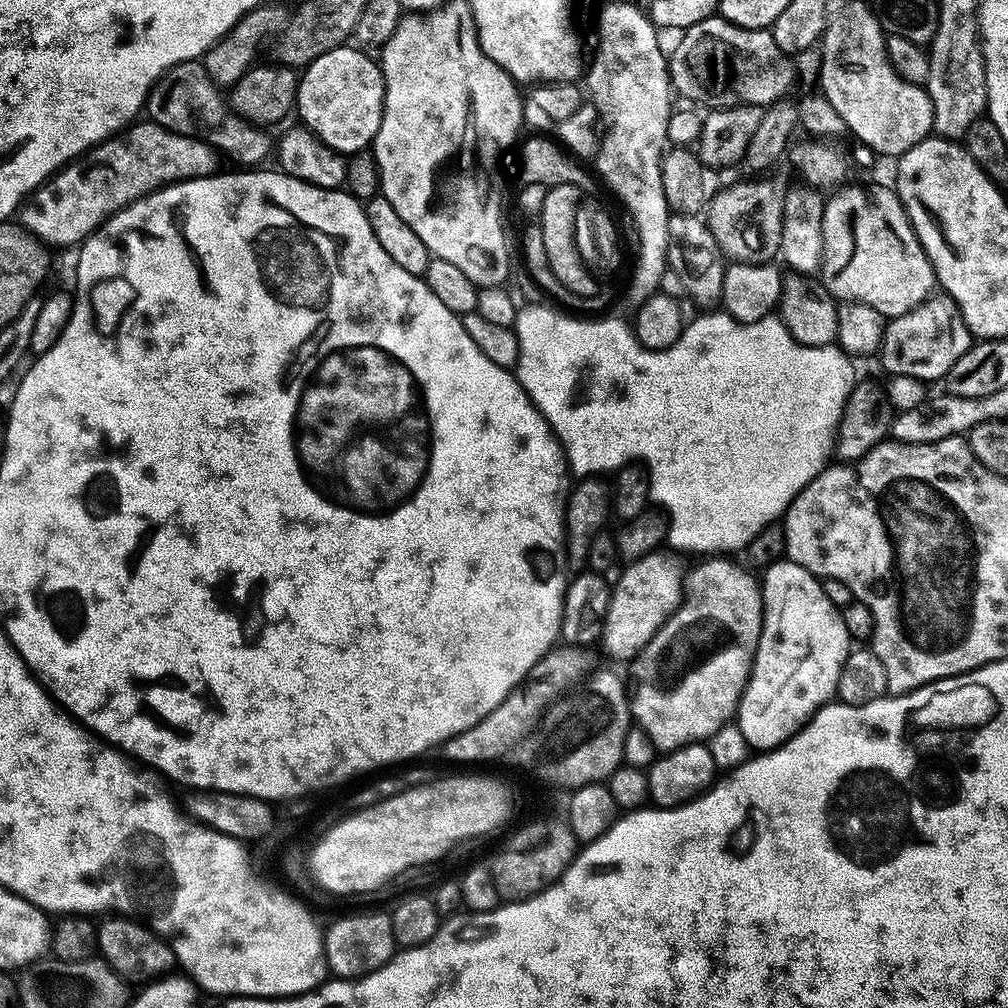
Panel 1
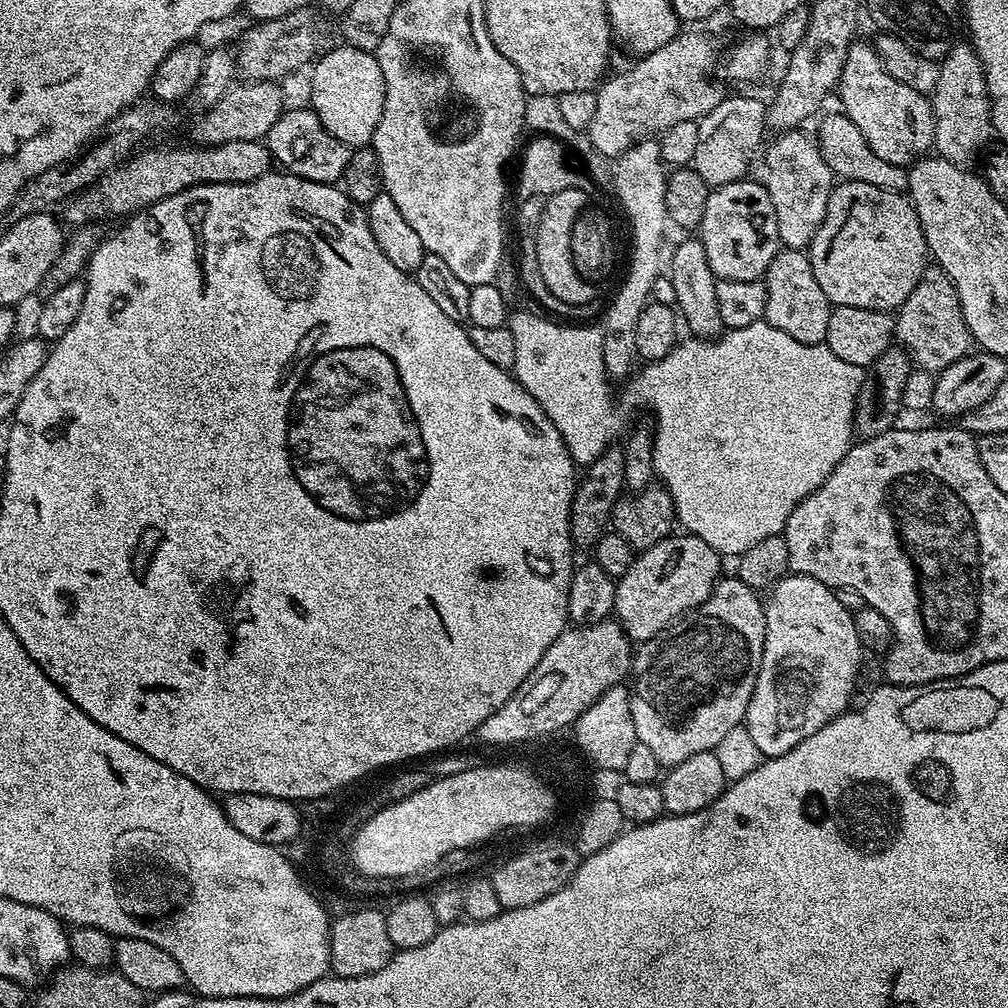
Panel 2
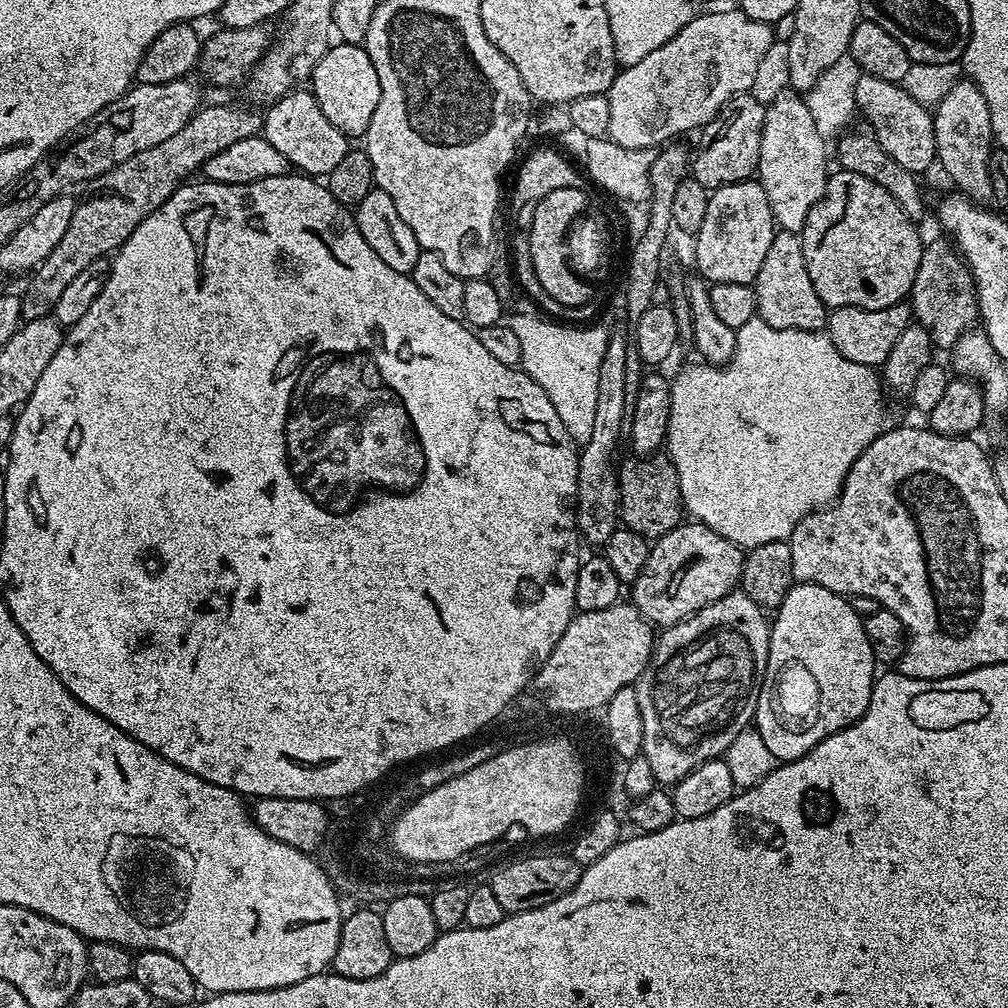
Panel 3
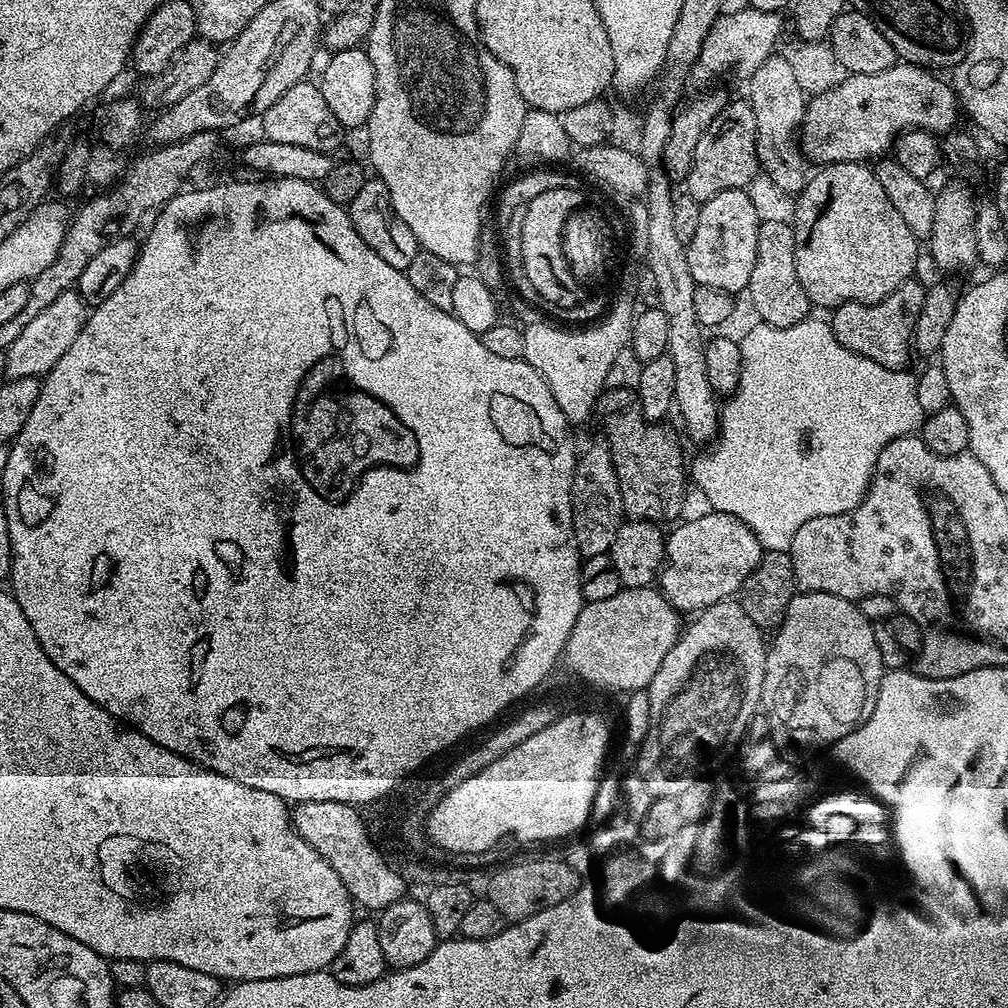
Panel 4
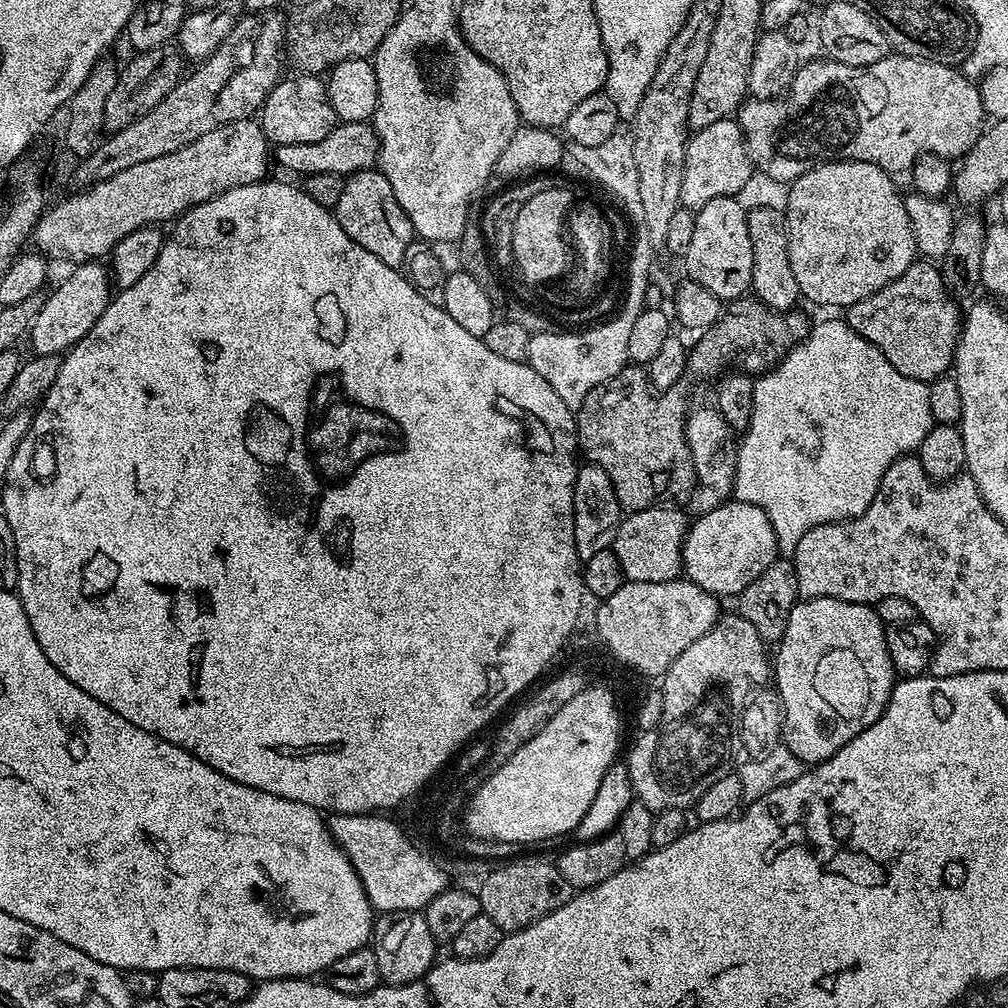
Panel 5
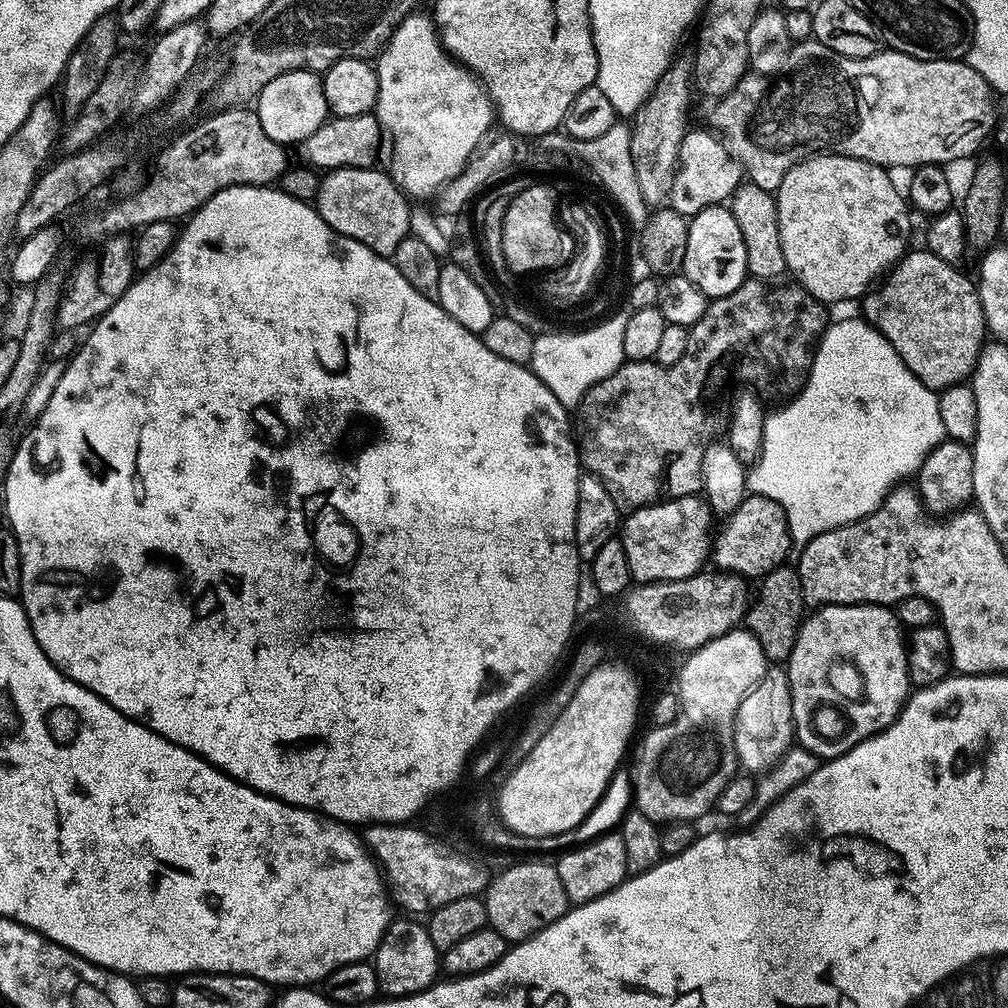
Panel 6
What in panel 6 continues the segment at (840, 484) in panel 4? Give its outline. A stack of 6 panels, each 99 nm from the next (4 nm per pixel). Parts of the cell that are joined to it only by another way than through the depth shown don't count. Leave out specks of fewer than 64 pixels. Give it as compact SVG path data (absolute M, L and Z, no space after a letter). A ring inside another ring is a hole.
M863 318L840 320L837 324L836 321L829 323L824 330L824 335L820 337L818 347L815 349L812 357L812 368L808 371L808 378L804 382L804 387L785 403L788 405L781 412L776 412L773 416L771 413L764 417L762 450L756 463L751 465L746 472L748 492L770 498L774 502L778 502L778 506L784 508L784 513L788 519L788 535L791 543L797 544L797 546L809 544L818 534L861 520L862 517L868 516L872 512L872 500L868 500L868 504L864 504L864 500L856 500L856 504L852 504L852 508L844 508L844 500L836 500L836 480L872 480L872 484L864 484L864 488L860 488L860 484L856 484L856 488L852 488L852 492L868 492L868 496L872 496L872 492L893 491L901 483L896 472L905 472L908 476L908 468L916 468L916 460L923 460L920 457L920 452L924 452L924 448L928 448L928 440L932 440L932 428L936 428L936 415L940 412L938 404L932 404L932 399L936 395L937 393L933 389L927 388L904 365L902 358L894 350L894 346L890 346L890 342L882 333L877 331L873 324L869 324ZM844 460L848 460L848 476L844 476Z

